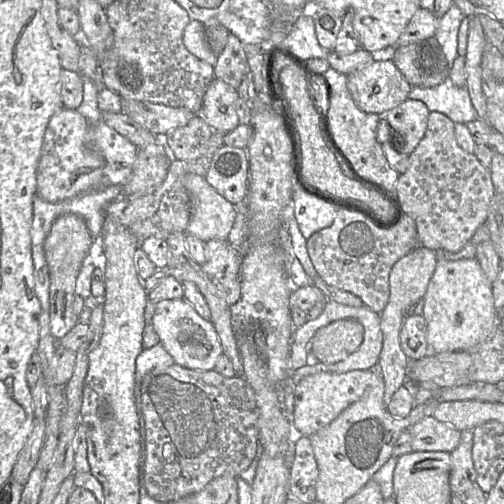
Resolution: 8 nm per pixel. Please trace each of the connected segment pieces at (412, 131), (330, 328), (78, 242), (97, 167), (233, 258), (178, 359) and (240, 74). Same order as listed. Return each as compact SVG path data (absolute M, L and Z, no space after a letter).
M409 98L396 108L378 115L381 119L386 119L392 129L396 131L396 145L397 139L401 139L402 144L410 144L405 148L399 148L401 153L410 156L426 133L429 114L430 111L425 103Z
M340 319L319 328L309 344L311 360L330 365L348 358L364 338L364 328L355 319Z
M64 214L54 221L44 241L44 253L50 277L50 331L56 340L61 340L79 322L72 309L76 280L84 262L91 259L92 251L93 237L80 216Z
M62 107L49 120L44 132L40 158L37 167L37 195L50 203L87 193L98 186L122 186L130 177L136 161L138 148L102 119L95 123L88 120L75 109Z
M210 240L205 243L206 261L201 266L211 278L239 278L242 259L225 240Z
M185 299L165 300L156 304L151 324L159 336L160 344L172 356L174 362L184 368L210 371L222 354L216 329L203 319Z
M230 33L225 48L217 56L214 75L237 89L247 71L248 61L244 44Z

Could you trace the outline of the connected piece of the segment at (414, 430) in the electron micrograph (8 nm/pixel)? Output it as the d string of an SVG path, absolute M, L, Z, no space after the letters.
M432 415L423 418L409 429L412 451L451 453L460 442L461 431L444 424Z

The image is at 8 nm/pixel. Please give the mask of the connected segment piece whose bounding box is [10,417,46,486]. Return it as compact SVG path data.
M34 417L32 431L14 464L10 480L25 486L31 471L37 466L44 442L45 428L45 419L36 420Z

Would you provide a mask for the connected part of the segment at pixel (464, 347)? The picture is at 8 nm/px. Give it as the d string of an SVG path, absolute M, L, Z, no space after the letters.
M476 258L457 261L440 260L424 295L422 316L427 324L427 344L430 353L470 351L485 341L496 329L499 318L494 307L492 283L488 281Z

